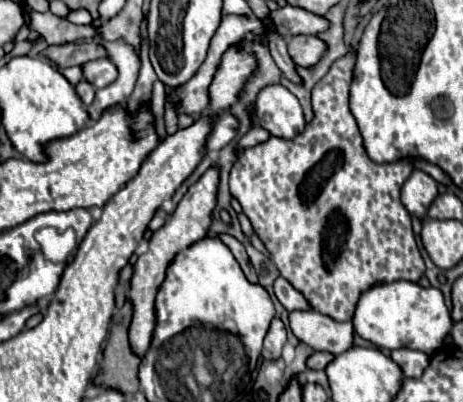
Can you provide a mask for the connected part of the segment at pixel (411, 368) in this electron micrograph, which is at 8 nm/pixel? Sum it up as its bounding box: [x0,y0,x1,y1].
[391,348,429,378]

